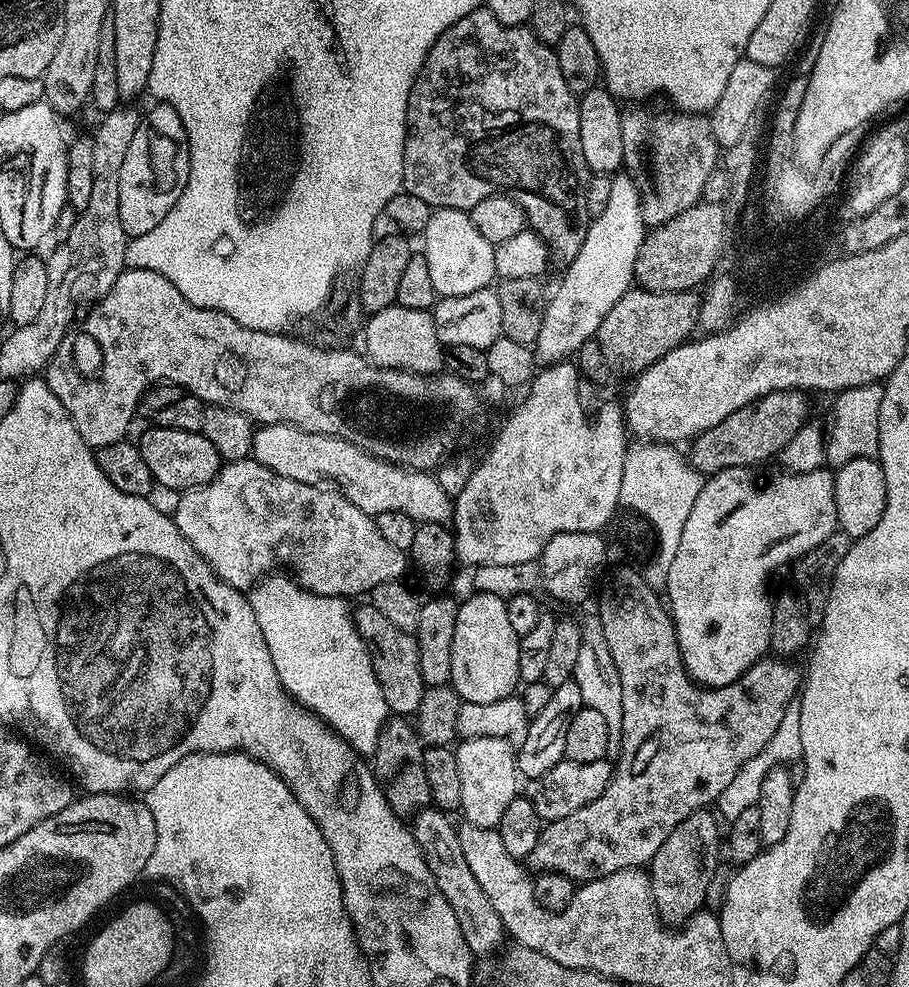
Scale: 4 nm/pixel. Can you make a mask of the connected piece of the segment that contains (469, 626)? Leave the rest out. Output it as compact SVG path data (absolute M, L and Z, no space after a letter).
M477 591L471 595L469 600L459 601L458 623L454 625L454 650L450 654L450 683L465 704L498 702L513 695L520 684L518 646L521 636L514 634L510 621L506 619L508 601Z

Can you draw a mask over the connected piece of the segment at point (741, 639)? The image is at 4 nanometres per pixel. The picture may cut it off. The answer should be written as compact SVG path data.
M751 467L723 469L721 472L709 475L705 479L698 498L691 507L690 518L686 518L686 526L683 527L681 541L678 542L677 554L670 563L668 582L666 587L666 607L672 617L672 624L676 628L676 637L680 647L680 657L684 659L684 668L689 676L697 684L705 688L721 688L727 684L733 684L750 666L765 659L769 651L772 639L770 638L770 626L772 625L772 610L774 607L773 597L768 597L768 579L779 570L783 564L791 565L793 562L806 555L818 542L826 542L830 534L837 531L836 503L834 502L835 475L824 468L816 469L813 472L798 473L789 471L784 476L772 476L769 480L763 480Z

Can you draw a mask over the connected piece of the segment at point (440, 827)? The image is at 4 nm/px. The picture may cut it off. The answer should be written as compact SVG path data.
M429 806L416 813L410 827L417 846L426 858L426 866L430 866L430 874L434 874L434 882L438 882L438 890L442 890L446 902L450 902L454 910L454 918L458 918L458 926L462 926L466 946L470 946L473 957L488 958L501 951L500 943L506 940L504 923L502 918L498 918L498 910L494 910L490 898L486 898L486 890L478 886L478 878L474 878L467 864L466 854L462 854L457 825L448 820L451 819L439 808Z

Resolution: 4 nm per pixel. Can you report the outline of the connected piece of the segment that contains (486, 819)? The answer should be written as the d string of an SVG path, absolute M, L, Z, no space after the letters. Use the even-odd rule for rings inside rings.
M470 738L461 739L454 751L458 758L458 775L462 781L459 811L464 812L463 819L474 826L499 829L502 814L506 814L506 806L510 806L518 794L517 749L502 738Z

